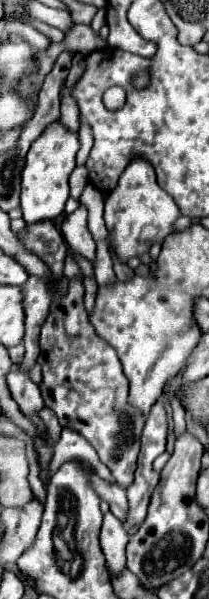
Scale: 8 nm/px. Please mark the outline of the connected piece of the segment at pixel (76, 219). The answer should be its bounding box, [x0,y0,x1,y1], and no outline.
[61,204,95,260]

